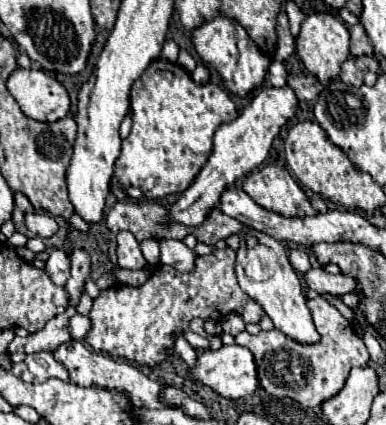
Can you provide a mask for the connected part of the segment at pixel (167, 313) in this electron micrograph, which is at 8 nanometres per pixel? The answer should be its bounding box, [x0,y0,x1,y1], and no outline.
[85,248,265,368]

